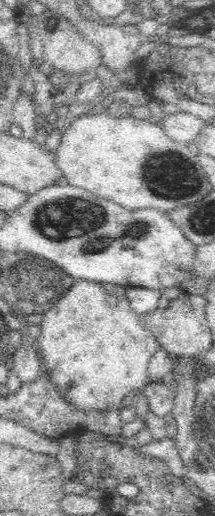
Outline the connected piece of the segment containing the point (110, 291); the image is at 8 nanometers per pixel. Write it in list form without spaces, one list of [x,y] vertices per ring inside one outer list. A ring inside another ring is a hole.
[[[79,280],[63,294],[45,313],[42,314],[41,334],[37,339],[37,350],[42,361],[43,372],[49,374],[56,383],[67,403],[78,409],[107,411],[119,409],[121,401],[131,391],[143,391],[151,383],[147,373],[149,359],[155,355],[158,341],[145,329],[140,317],[131,308],[126,297],[126,288],[121,284],[93,283]]]

